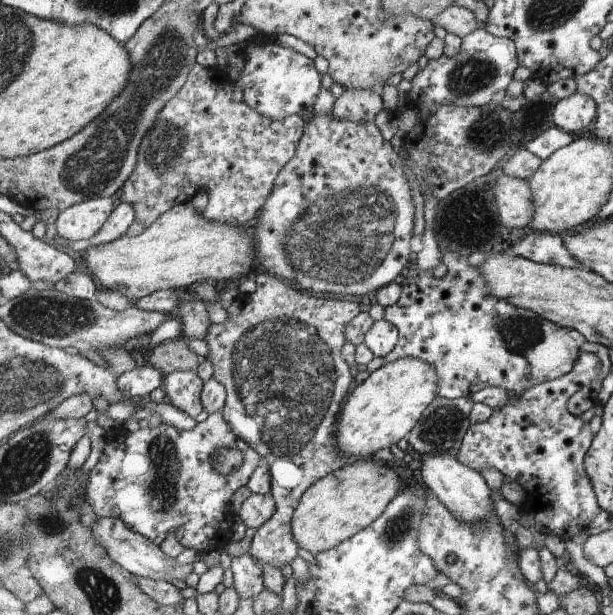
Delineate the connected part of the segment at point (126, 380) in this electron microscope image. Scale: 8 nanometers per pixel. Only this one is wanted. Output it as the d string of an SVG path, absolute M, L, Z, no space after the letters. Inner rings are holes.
M146 363L117 377L117 386L127 398L145 398L157 388L164 389L164 379L157 367Z

